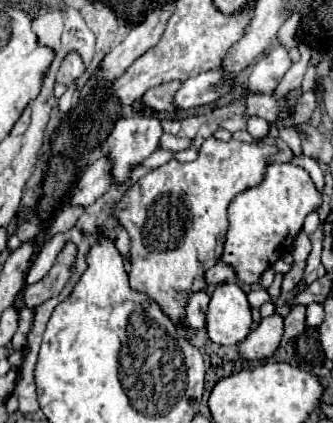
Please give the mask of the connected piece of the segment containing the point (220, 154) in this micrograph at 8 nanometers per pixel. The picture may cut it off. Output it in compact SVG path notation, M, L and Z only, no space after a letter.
M211 136L201 144L199 154L193 162L169 160L167 164L151 170L139 182L135 182L131 188L127 188L127 192L115 204L113 216L121 222L121 226L127 230L127 234L131 238L129 286L135 292L143 292L153 302L157 302L159 308L175 322L177 328L185 330L187 300L193 292L201 292L207 288L205 272L211 266L215 266L215 262L223 254L225 234L229 230L227 208L229 208L231 200L237 194L241 194L265 180L265 170L269 166L269 158L277 152L279 152L279 148L273 144L267 144L265 140L223 142L223 140L217 140L215 136Z

